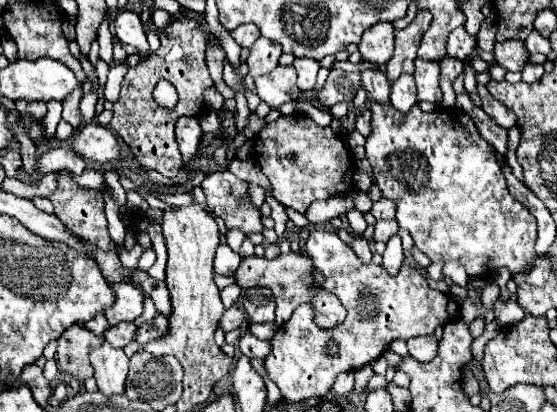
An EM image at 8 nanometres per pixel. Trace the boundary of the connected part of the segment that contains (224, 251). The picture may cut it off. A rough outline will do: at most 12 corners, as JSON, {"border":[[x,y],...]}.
{"border":[[219,243],[213,263],[217,275],[233,275],[239,253]]}

